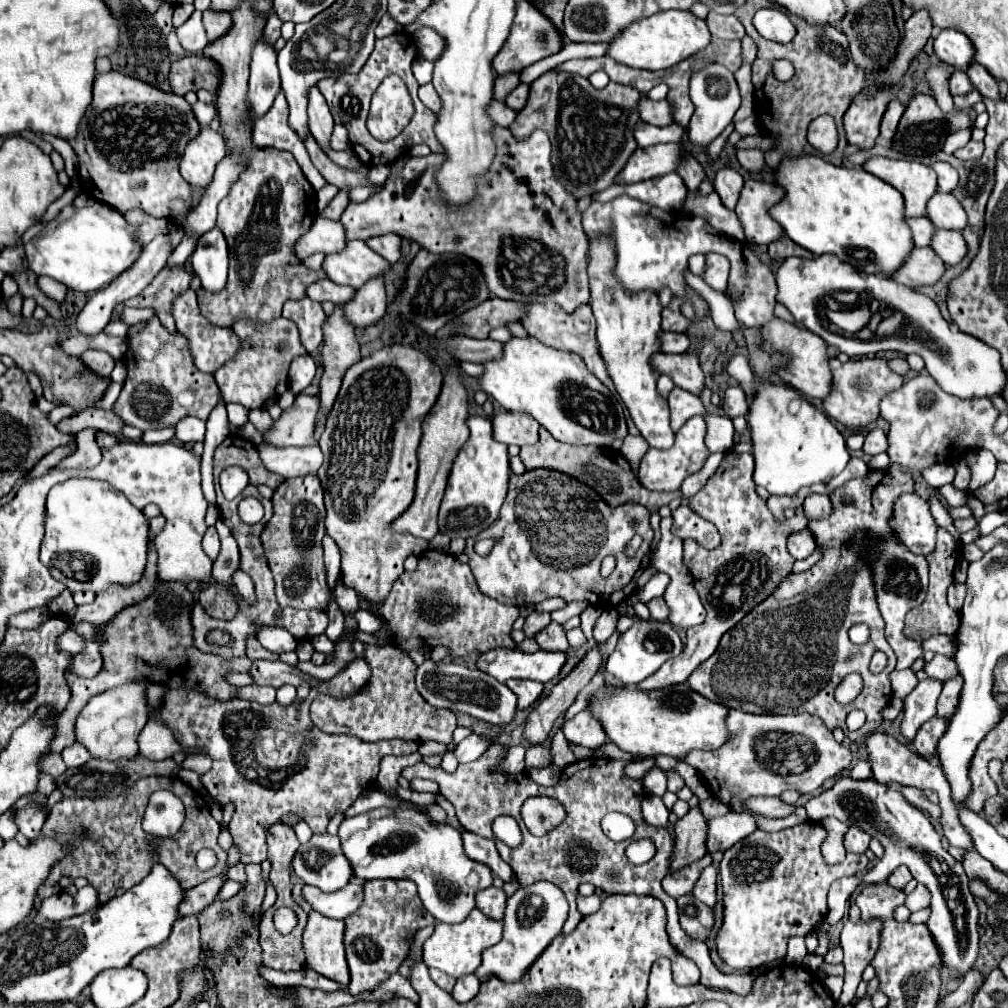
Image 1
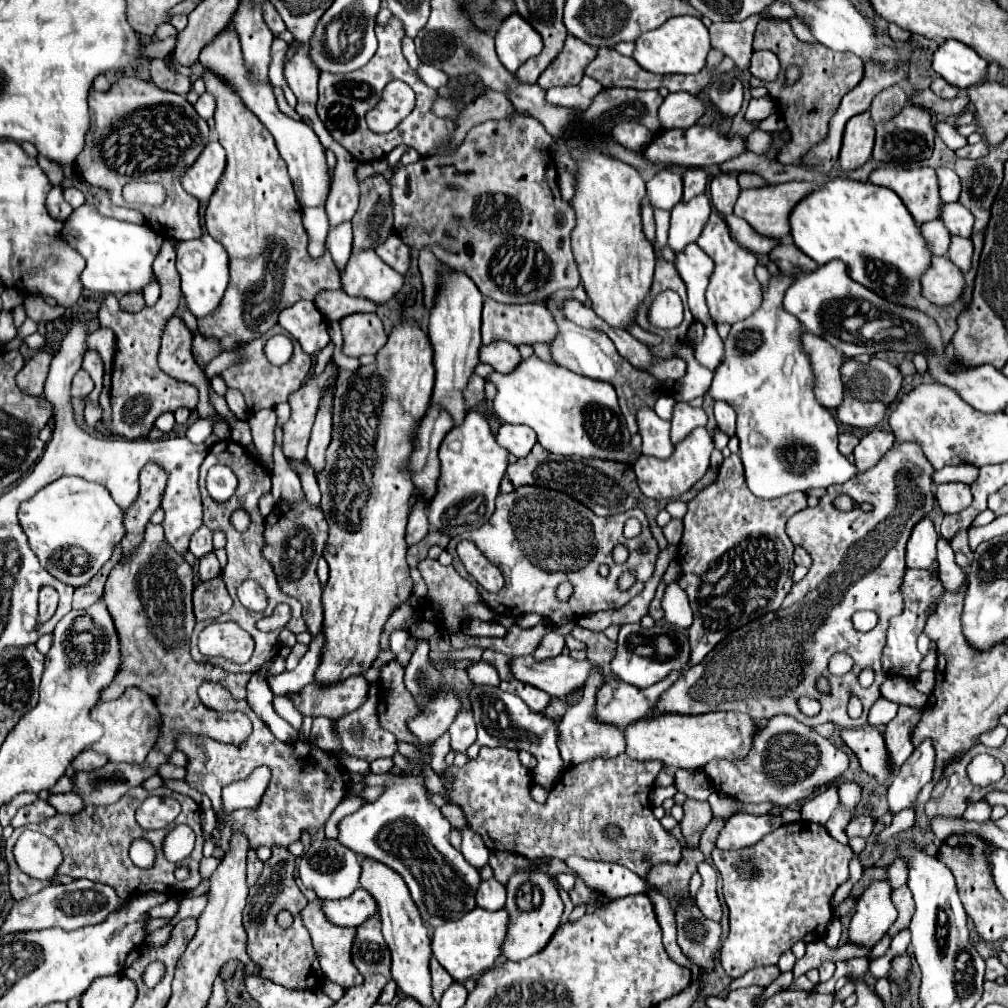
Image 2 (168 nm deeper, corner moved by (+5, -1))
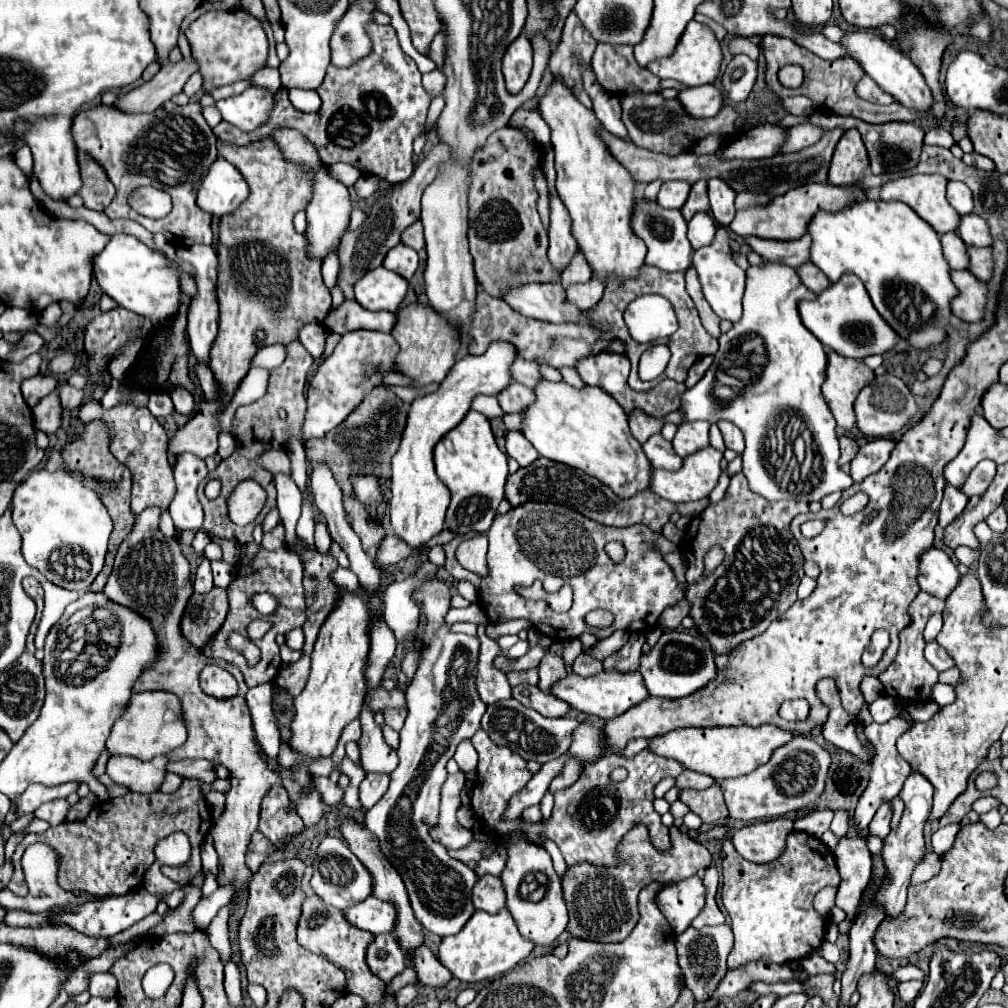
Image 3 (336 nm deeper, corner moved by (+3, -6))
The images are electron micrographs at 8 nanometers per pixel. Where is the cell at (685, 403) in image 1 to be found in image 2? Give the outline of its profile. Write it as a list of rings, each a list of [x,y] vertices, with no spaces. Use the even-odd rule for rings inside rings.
[[[676,402],[674,406],[674,414],[672,414],[672,442],[680,442],[686,434],[690,434],[696,426],[704,426],[706,424],[706,412],[702,408],[692,408],[688,402]]]

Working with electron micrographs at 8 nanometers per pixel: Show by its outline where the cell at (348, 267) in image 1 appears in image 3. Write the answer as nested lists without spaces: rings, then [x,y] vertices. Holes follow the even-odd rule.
[[[384,267],[368,271],[354,287],[356,301],[370,311],[398,311],[408,281]]]

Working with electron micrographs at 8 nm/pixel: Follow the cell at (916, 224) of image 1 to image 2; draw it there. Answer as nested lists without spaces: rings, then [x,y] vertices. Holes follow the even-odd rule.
[[[930,220],[920,224],[920,232],[922,232],[922,238],[926,240],[926,246],[930,248],[934,256],[944,256],[948,252],[950,232],[942,224],[942,220]]]

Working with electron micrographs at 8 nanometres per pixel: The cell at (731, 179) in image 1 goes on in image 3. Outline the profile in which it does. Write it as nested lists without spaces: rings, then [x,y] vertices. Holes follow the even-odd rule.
[[[710,179],[708,181],[708,197],[710,197],[710,211],[714,219],[726,227],[734,219],[734,197],[736,193],[722,181],[722,179]]]

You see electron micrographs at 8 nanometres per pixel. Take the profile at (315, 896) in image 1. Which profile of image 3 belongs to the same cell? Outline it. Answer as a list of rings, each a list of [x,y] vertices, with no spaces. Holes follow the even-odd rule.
[[[370,895],[366,901],[346,909],[344,915],[354,927],[370,931],[374,935],[392,933],[394,925],[396,925],[394,905],[388,901],[380,901],[374,895]]]

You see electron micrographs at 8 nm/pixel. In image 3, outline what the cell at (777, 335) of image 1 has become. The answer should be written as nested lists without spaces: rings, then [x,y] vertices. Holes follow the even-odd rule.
[[[828,351],[828,373],[826,373],[826,381],[822,385],[822,393],[824,393],[824,401],[826,401],[830,413],[834,415],[840,429],[850,431],[856,427],[856,417],[854,417],[854,409],[852,409],[854,399],[864,389],[864,385],[870,385],[872,381],[874,381],[874,371],[868,369],[862,363],[862,359],[848,359],[838,353]]]

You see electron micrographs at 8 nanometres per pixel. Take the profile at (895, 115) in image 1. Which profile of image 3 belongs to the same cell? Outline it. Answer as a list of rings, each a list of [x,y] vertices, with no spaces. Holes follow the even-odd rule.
[[[864,75],[864,77],[858,81],[858,85],[856,85],[856,95],[858,95],[860,99],[870,101],[870,103],[876,103],[876,105],[890,105],[890,103],[894,103],[894,99],[892,99],[888,93],[884,93],[868,75]]]

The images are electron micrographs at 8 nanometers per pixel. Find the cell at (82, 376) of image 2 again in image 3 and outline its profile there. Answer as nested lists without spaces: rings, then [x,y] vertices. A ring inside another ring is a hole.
[[[62,383],[60,385],[60,405],[62,409],[68,409],[68,411],[76,411],[80,405],[82,405],[82,397],[84,397],[84,391],[82,389],[76,389],[68,383]]]

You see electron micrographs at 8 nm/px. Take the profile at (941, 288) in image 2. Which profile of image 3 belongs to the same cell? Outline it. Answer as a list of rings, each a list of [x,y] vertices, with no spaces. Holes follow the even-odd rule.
[[[952,271],[952,281],[960,289],[960,295],[956,297],[956,301],[952,301],[952,313],[968,323],[982,321],[988,293],[986,283],[978,281],[968,271]]]

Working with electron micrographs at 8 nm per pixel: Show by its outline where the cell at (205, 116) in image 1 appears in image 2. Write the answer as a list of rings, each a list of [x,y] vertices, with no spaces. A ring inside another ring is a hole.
[[[204,92],[204,94],[198,98],[198,102],[194,104],[194,110],[196,110],[204,120],[210,120],[210,118],[214,116],[214,106],[216,106],[214,98],[212,98],[208,92]]]

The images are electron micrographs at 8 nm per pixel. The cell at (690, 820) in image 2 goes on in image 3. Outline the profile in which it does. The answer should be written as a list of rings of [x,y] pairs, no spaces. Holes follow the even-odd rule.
[[[718,783],[710,785],[708,789],[694,791],[694,789],[684,789],[680,793],[680,801],[684,801],[692,813],[700,815],[706,825],[714,825],[716,821],[728,819],[728,807],[724,803],[724,791],[720,789]]]

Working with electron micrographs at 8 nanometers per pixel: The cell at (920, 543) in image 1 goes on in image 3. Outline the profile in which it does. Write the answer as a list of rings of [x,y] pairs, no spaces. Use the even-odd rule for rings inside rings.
[[[932,547],[922,553],[918,583],[924,593],[932,593],[932,597],[946,599],[958,585],[958,581],[960,573],[944,551]]]

